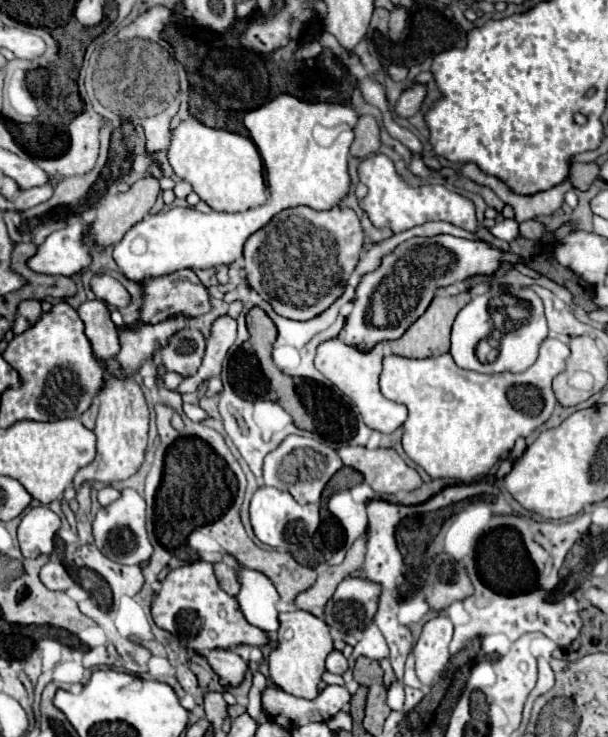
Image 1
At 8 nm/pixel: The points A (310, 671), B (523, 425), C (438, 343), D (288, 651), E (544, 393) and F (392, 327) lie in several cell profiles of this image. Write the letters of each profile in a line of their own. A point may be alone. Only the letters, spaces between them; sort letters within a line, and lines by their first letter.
A D
B E
C
F

